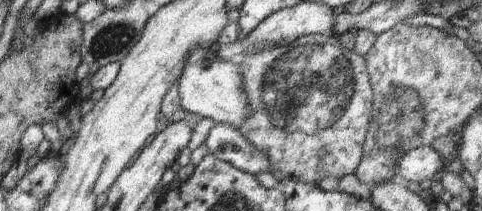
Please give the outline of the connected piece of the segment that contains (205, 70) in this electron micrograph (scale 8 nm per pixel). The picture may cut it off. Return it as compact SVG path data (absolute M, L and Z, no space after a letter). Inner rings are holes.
M216 43L206 45L206 47L200 45L190 51L184 63L184 71L176 84L181 108L194 120L199 117L209 118L216 121L216 124L228 123L229 126L240 127L250 115L248 99L244 97L244 89L242 89L240 69L236 61L228 59L222 61L218 57L218 52L219 45Z

